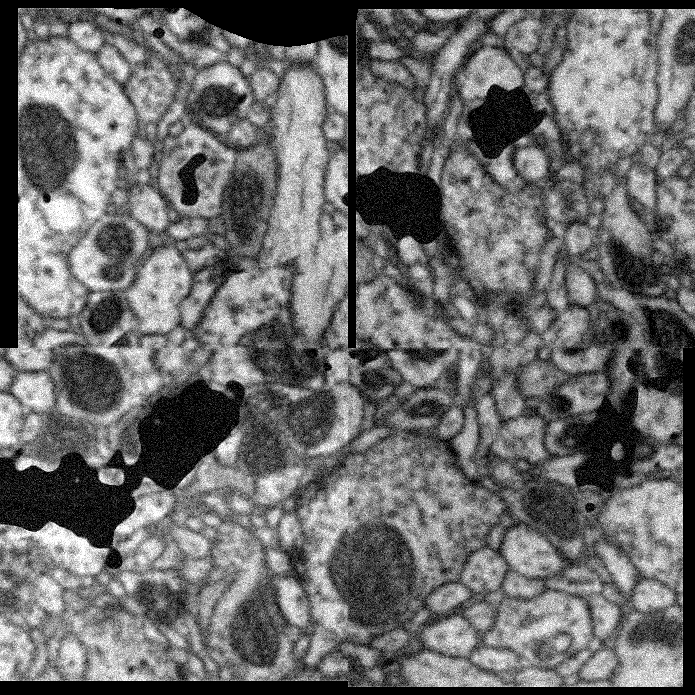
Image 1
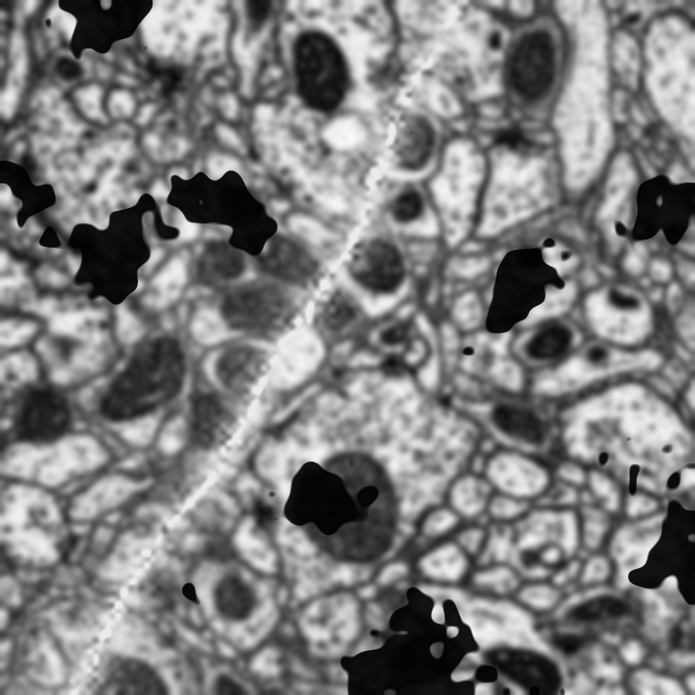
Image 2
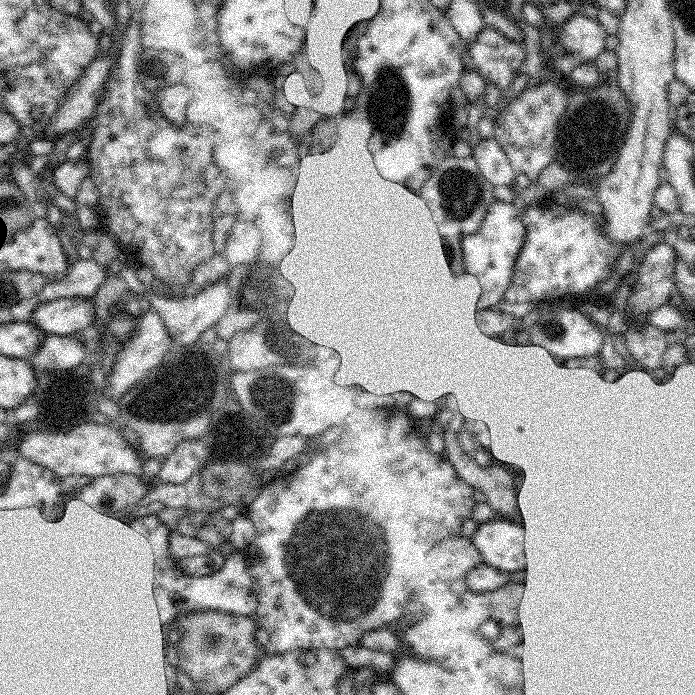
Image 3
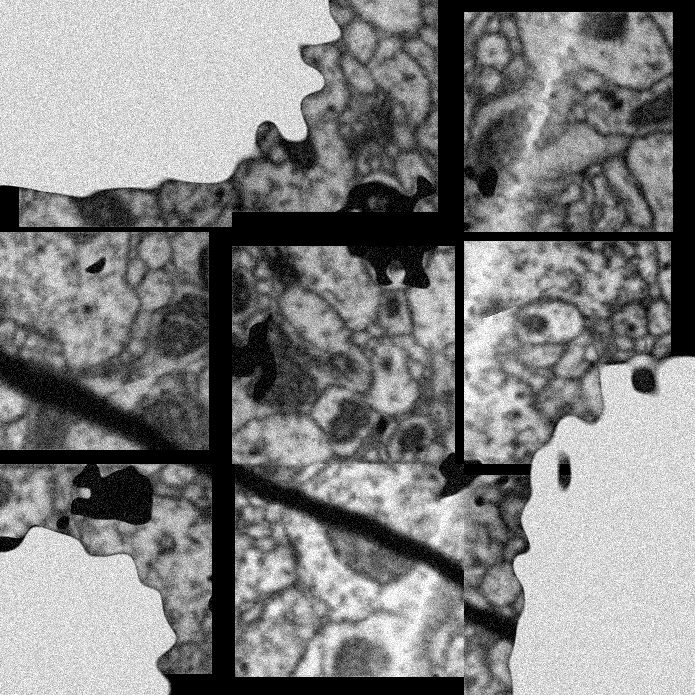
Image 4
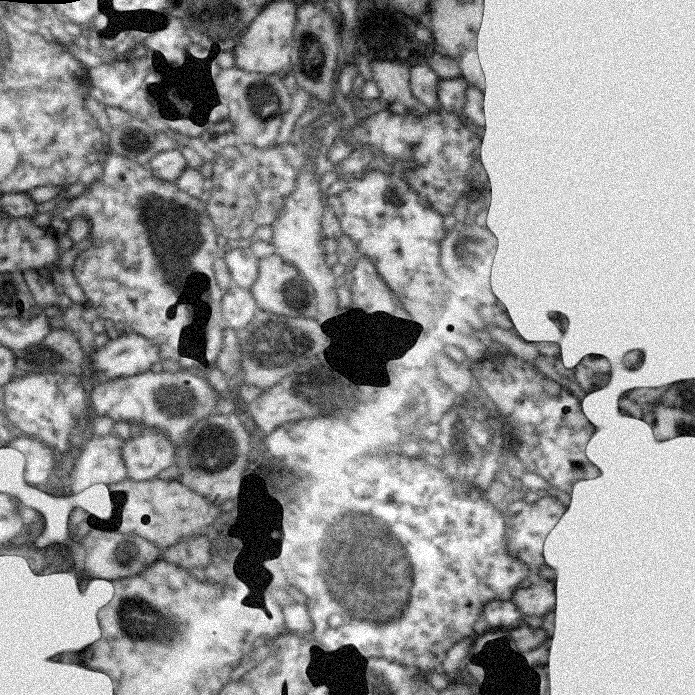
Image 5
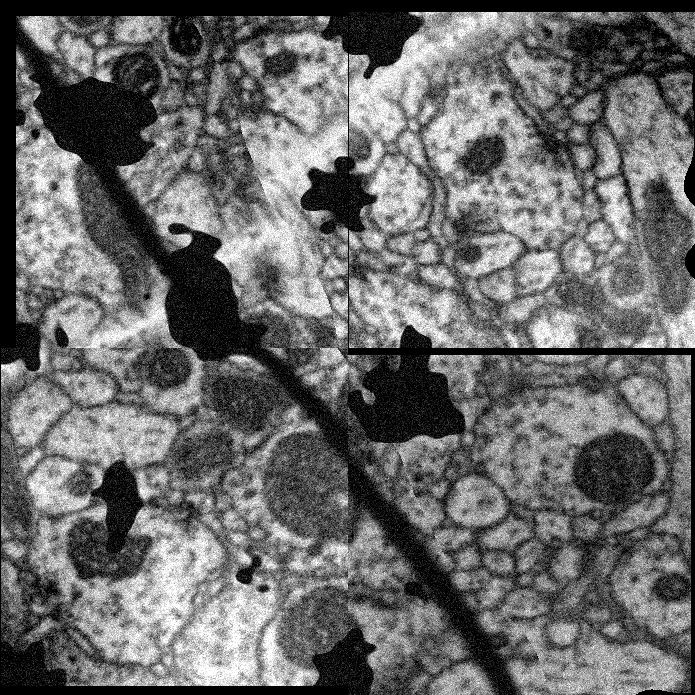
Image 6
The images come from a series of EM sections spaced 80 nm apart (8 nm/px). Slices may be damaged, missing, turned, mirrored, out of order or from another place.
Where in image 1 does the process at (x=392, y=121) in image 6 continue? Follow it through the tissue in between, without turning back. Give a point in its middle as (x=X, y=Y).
(x=145, y=204)

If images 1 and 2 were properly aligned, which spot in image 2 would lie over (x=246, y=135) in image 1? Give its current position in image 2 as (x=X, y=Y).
(x=525, y=13)

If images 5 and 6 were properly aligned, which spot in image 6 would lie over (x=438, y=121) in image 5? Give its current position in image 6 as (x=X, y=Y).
(x=297, y=36)

